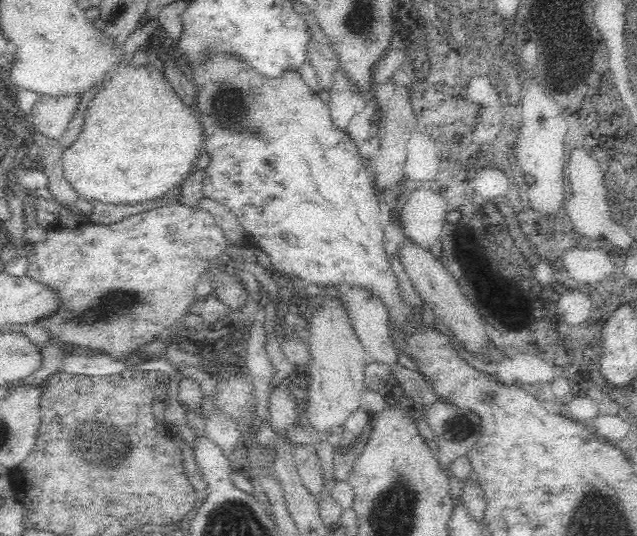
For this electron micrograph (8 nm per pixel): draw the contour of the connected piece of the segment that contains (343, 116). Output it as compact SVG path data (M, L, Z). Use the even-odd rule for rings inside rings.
M341 70L333 74L329 95L327 106L330 120L334 123L334 127L348 135L350 121L354 116L358 116L366 110L369 98L360 94L356 85L348 80L344 71Z

